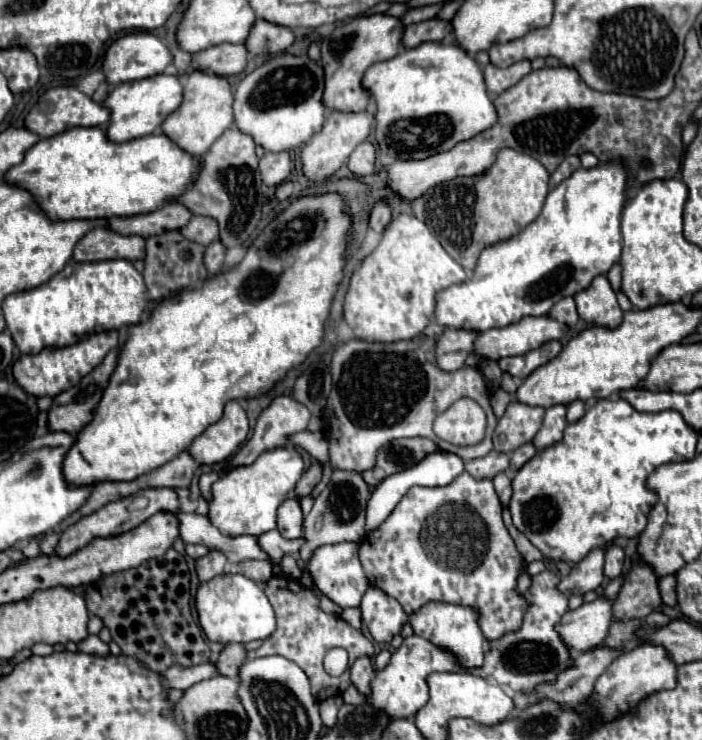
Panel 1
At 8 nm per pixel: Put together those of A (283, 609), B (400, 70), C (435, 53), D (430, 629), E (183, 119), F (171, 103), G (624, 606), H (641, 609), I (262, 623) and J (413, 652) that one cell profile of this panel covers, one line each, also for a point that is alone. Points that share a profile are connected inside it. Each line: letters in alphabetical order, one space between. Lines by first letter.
A
B C
D
E
F
G H
I
J

